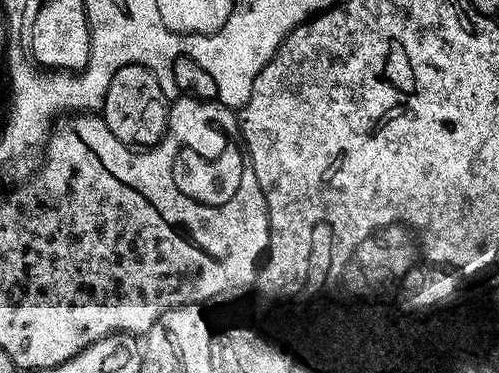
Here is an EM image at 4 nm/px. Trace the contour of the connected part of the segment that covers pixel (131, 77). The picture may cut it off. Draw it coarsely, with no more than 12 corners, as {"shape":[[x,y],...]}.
{"shape":[[121,67],[101,116],[128,145],[163,137],[169,101],[151,70]]}

